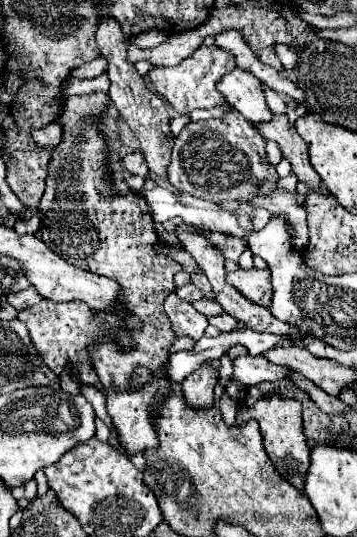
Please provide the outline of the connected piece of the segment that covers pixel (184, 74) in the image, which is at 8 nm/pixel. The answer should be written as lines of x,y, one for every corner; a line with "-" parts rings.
201,45
193,55
183,59
179,65
175,65
175,67
153,67
147,77
151,79
157,93
161,97
165,97
177,113
187,115
195,109
211,109
211,107
225,103
223,95
217,91
217,83
223,75
233,71
233,67
237,67
233,53
229,53
217,45
211,45
211,47

